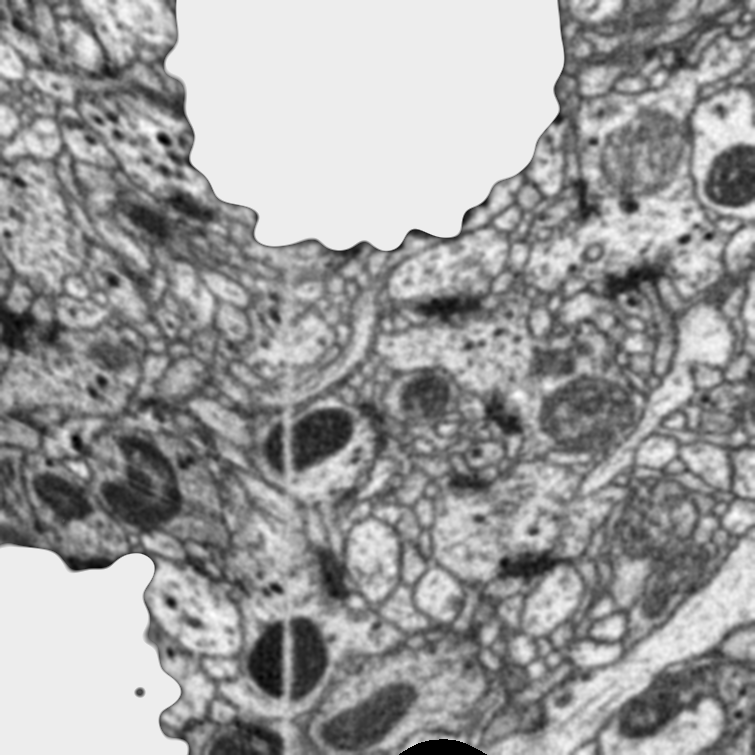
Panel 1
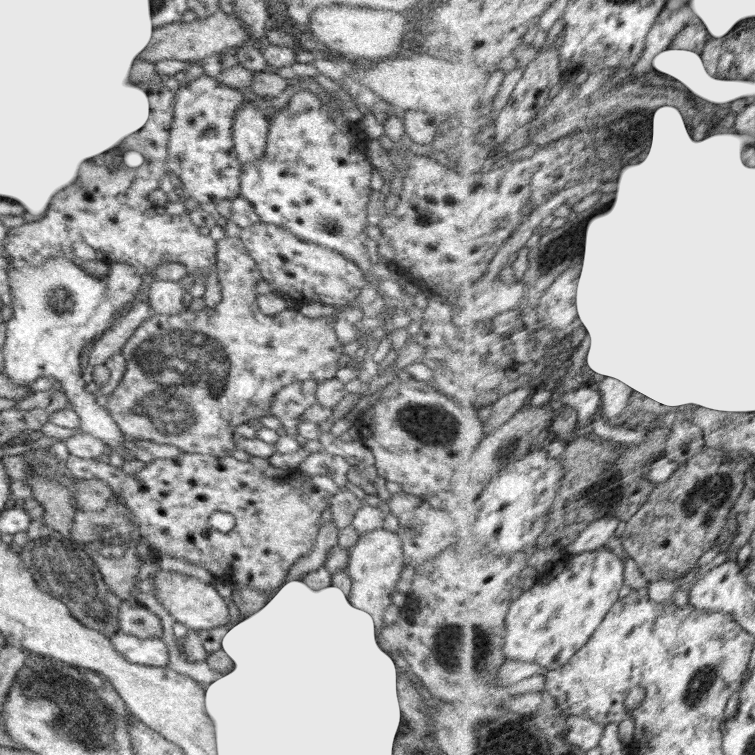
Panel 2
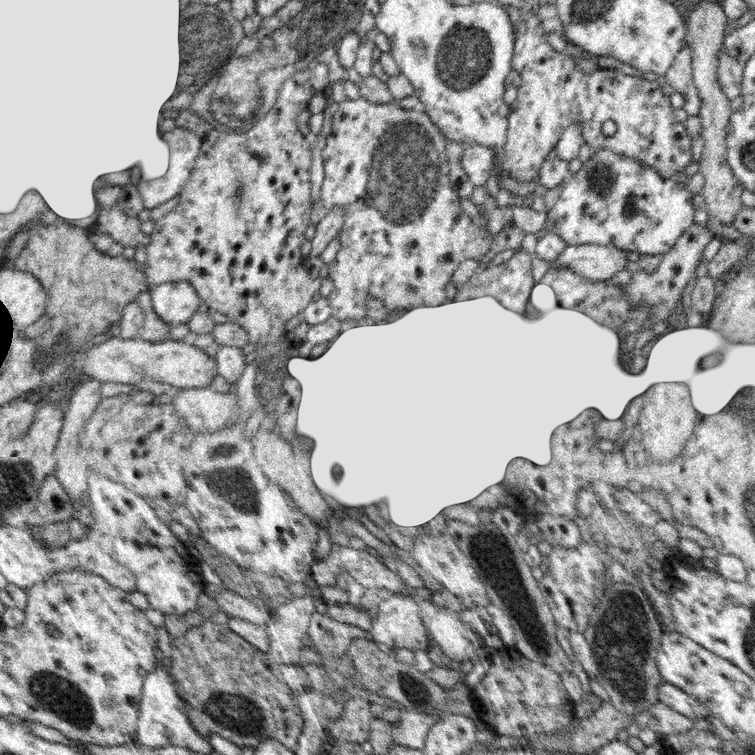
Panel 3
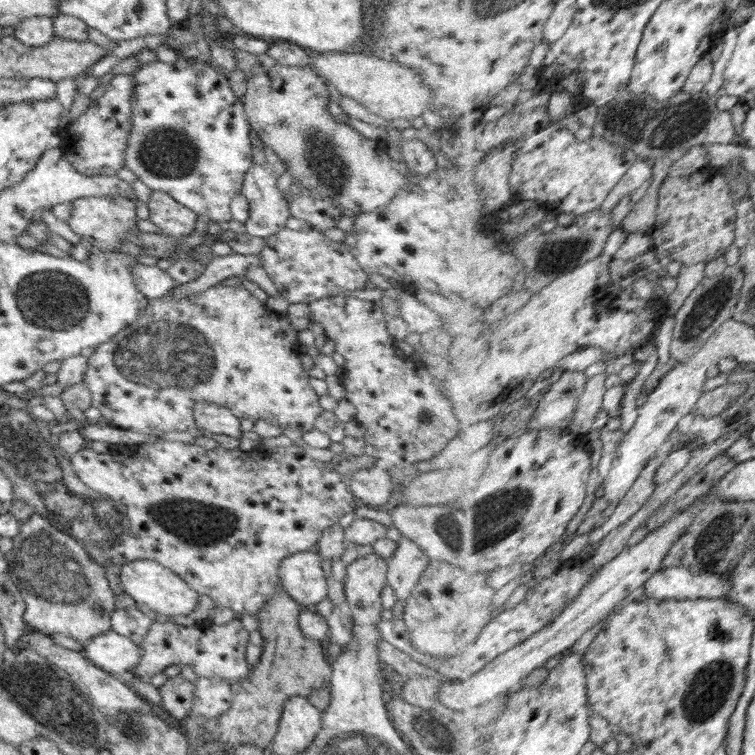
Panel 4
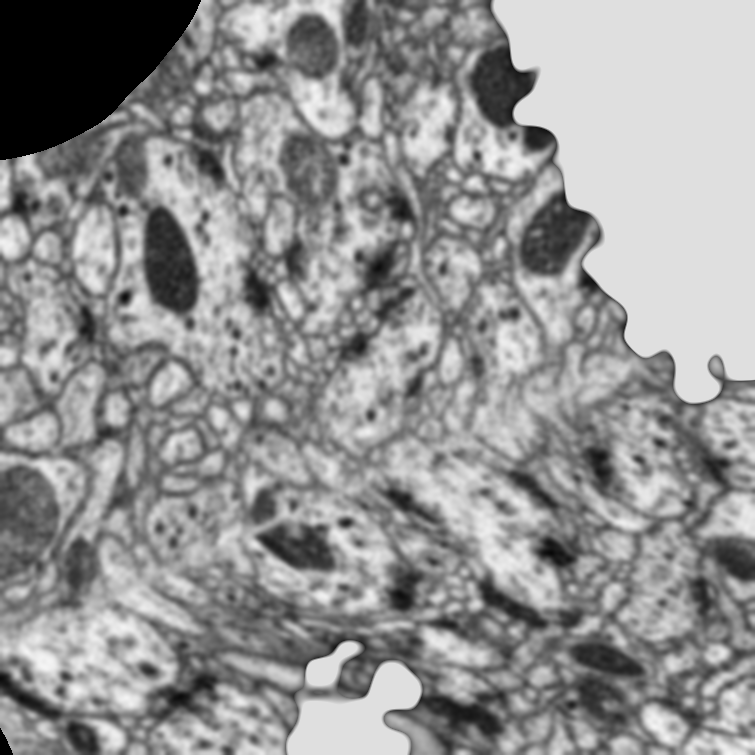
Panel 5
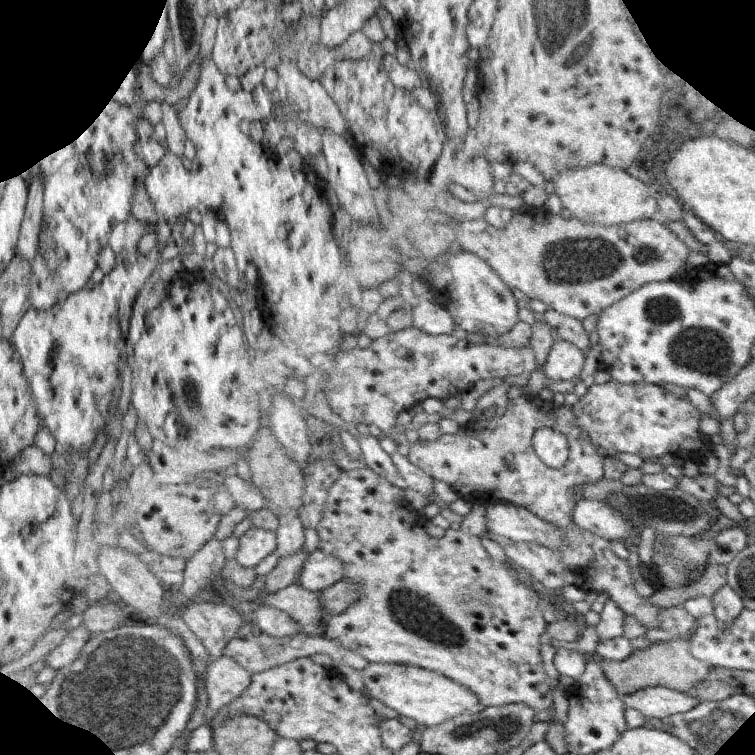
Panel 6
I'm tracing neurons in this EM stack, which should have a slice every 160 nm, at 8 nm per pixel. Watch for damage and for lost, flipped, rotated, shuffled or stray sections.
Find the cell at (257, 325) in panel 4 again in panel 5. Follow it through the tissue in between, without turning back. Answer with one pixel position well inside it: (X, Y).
(340, 250)

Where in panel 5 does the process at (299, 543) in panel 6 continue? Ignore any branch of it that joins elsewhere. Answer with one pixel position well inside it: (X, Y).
(228, 430)

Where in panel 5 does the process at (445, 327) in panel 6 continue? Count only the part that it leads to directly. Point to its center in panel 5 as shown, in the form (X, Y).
(451, 361)

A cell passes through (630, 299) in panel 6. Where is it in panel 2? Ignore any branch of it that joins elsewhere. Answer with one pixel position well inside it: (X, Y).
(202, 153)

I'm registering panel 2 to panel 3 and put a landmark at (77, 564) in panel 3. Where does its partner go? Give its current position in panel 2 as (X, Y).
(572, 673)

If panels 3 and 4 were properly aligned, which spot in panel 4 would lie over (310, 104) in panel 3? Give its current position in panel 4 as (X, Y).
(106, 452)

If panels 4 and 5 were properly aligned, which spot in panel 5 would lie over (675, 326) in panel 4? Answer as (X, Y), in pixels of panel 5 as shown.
(547, 627)

